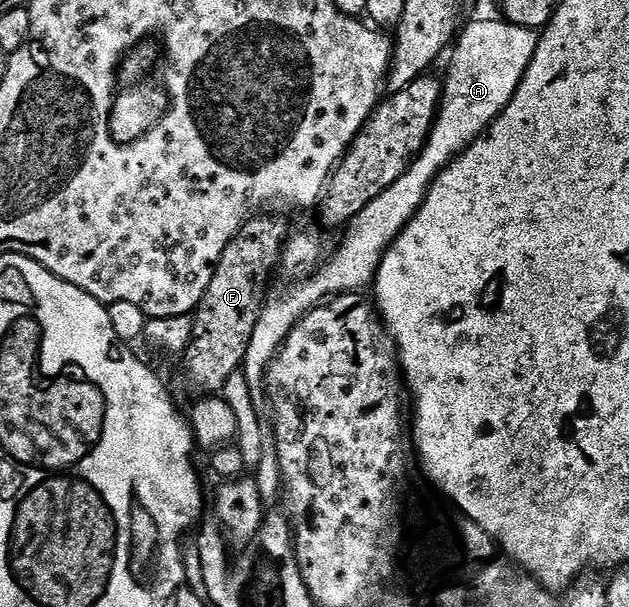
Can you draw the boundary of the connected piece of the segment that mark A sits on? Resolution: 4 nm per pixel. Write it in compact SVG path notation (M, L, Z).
M506 20L475 21L467 30L464 28L454 42L455 54L451 57L451 66L447 69L447 78L441 81L442 96L431 132L414 161L399 179L370 201L358 215L346 226L343 246L318 266L316 277L299 279L296 285L288 287L284 293L264 304L263 312L257 319L249 351L245 355L241 372L247 377L252 402L256 407L268 404L267 368L290 335L296 323L315 306L324 304L341 293L362 290L363 284L374 278L379 267L379 259L386 252L396 234L408 225L418 211L432 181L447 165L450 165L467 146L478 141L487 132L487 126L499 116L500 111L509 103L515 93L515 85L506 85L503 80L507 73L518 74L526 69L535 54L536 34L530 29L522 29Z

